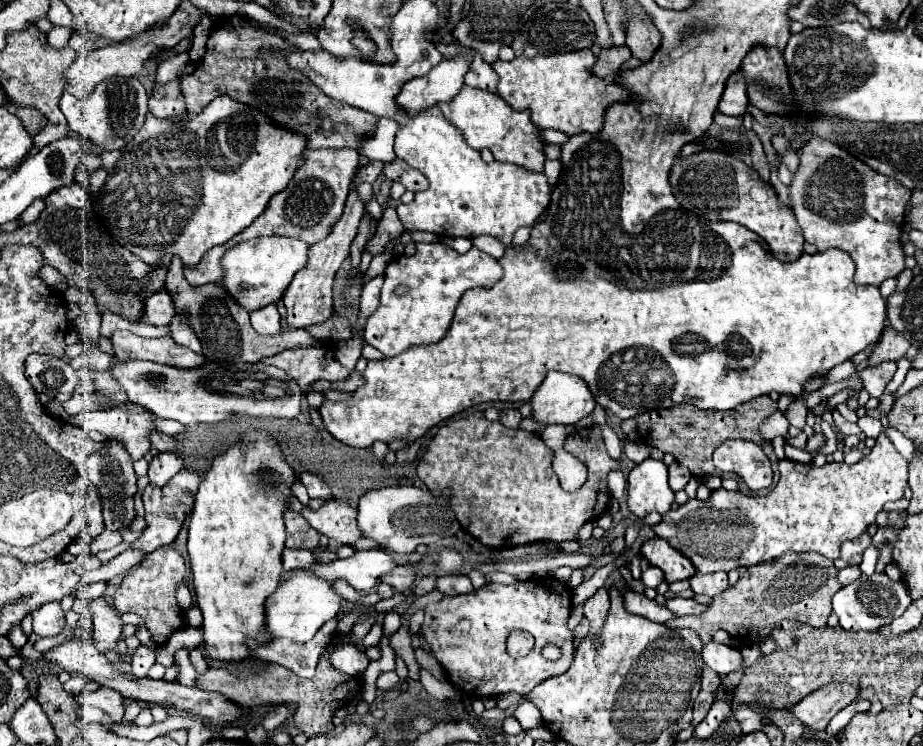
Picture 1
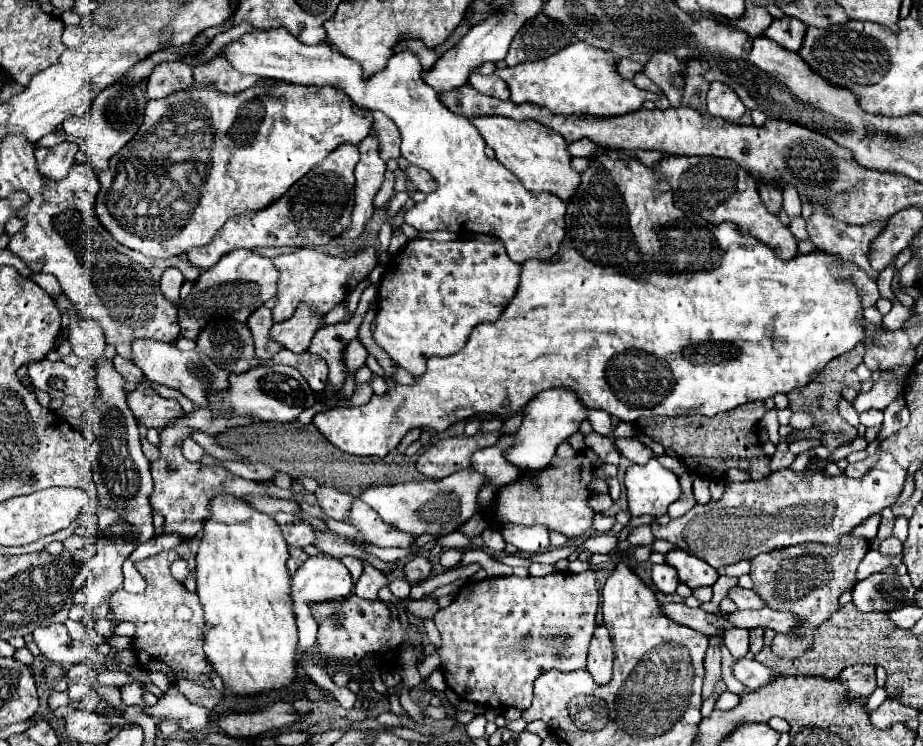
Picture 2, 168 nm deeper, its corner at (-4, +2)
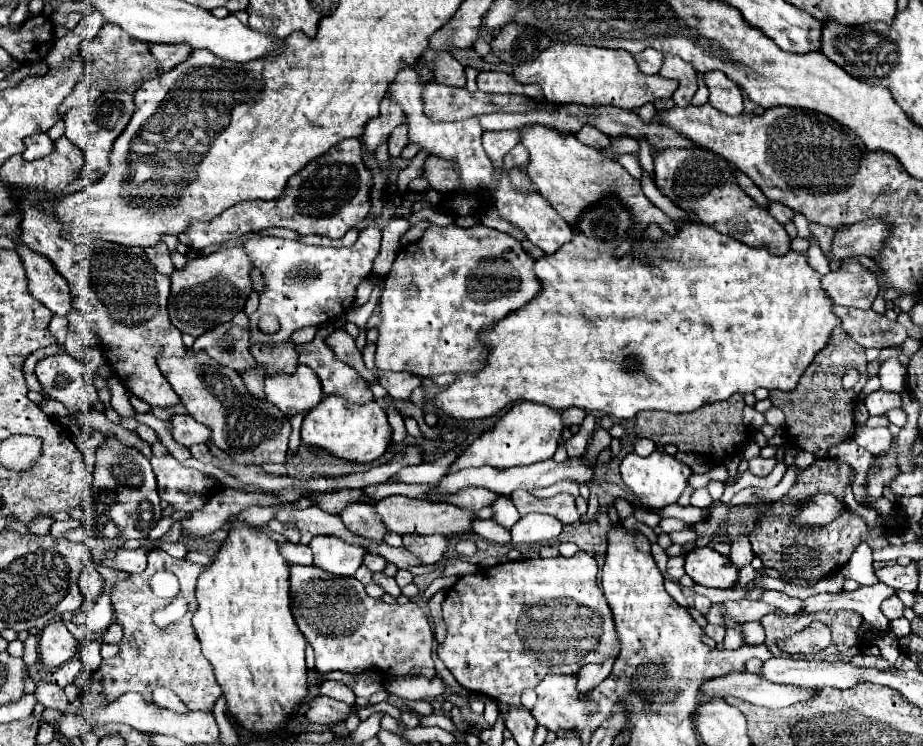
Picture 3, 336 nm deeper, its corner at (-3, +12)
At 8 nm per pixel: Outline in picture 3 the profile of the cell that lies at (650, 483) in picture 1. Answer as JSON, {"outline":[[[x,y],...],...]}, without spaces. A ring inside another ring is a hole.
{"outline":[[[653,452],[647,458],[641,458],[639,454],[627,454],[625,460],[621,462],[621,476],[625,486],[645,504],[651,508],[665,508],[669,504],[675,504],[679,500],[679,496],[683,494],[683,490],[687,488],[689,476],[691,476],[691,468],[683,462],[679,462],[677,458],[665,454],[665,452]]]}

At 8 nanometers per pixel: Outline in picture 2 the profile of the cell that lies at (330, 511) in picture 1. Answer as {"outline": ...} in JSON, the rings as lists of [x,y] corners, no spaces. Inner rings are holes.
{"outline":[[[358,498],[350,506],[346,522],[352,524],[368,544],[408,548],[414,542],[414,538],[410,538],[408,534],[402,534],[400,530],[394,530],[392,526],[386,526],[378,518],[378,512],[374,508],[370,508],[368,504],[364,504],[362,500],[358,500]]]}

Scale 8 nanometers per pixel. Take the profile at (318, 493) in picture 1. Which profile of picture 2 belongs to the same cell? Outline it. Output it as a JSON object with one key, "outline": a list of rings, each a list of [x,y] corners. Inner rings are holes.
{"outline":[[[318,486],[316,498],[318,498],[320,508],[334,520],[346,520],[346,510],[350,508],[350,502],[354,500],[352,496],[342,494],[328,486]]]}

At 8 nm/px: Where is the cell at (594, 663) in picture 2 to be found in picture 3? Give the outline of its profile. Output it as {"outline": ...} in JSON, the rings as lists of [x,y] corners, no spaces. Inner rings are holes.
{"outline":[[[605,660],[601,664],[587,664],[585,668],[581,668],[581,672],[577,674],[577,692],[579,694],[587,694],[589,690],[597,688],[597,684],[601,684],[613,666],[615,660]]]}

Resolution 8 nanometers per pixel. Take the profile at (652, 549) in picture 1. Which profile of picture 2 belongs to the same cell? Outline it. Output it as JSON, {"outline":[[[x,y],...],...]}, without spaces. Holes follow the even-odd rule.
{"outline":[[[670,550],[666,554],[666,564],[674,566],[678,570],[680,582],[686,584],[688,588],[712,586],[718,580],[718,572],[714,568],[710,568],[710,564],[686,554],[684,550]]]}

